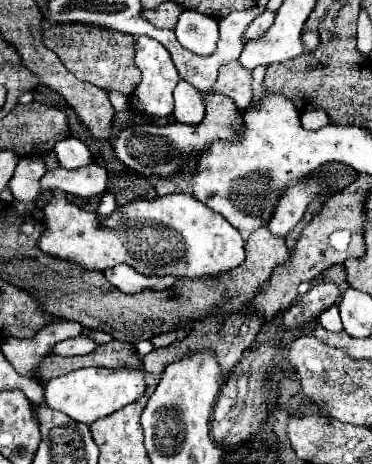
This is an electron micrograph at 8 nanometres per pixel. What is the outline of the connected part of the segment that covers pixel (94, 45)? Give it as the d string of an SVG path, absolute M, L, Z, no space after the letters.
M55 24L55 26L45 26L43 42L47 48L57 52L61 62L79 80L85 80L105 92L119 92L123 96L131 96L135 84L139 82L139 68L133 62L135 40L131 34L95 30L95 26L85 26L85 24Z

